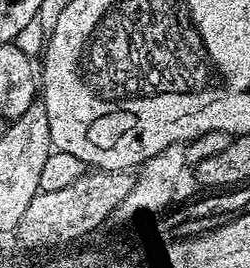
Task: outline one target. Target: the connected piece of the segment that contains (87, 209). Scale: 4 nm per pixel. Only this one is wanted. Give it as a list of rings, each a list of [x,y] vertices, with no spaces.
[[[95,170],[81,176],[77,184],[69,184],[57,192],[39,192],[33,196],[18,224],[17,234],[27,246],[59,248],[64,244],[75,244],[86,234],[91,234],[110,214],[114,215],[129,196],[135,183],[130,173],[121,170]]]

